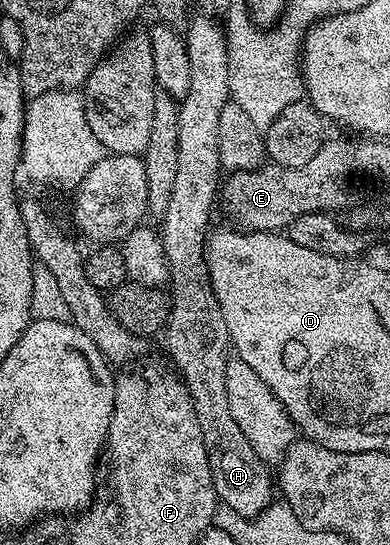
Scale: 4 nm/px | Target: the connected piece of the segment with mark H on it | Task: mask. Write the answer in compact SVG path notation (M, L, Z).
M191 17L184 26L192 80L188 84L186 97L181 99L178 107L180 157L176 181L172 183L172 196L168 196L168 208L160 220L160 233L170 273L170 318L164 327L164 335L166 350L174 361L173 369L184 379L196 420L200 420L204 452L208 452L208 468L212 468L212 484L219 503L232 508L232 512L240 516L255 518L270 506L276 490L272 485L271 471L270 474L266 471L269 470L267 463L256 456L256 448L252 448L248 436L244 436L240 424L236 424L228 409L226 364L231 349L230 337L224 324L224 312L220 312L216 292L212 292L204 245L204 235L211 225L210 209L216 206L220 183L224 178L218 129L220 111L231 101L228 48L223 27L219 23L217 26L213 17L202 17L206 18Z

